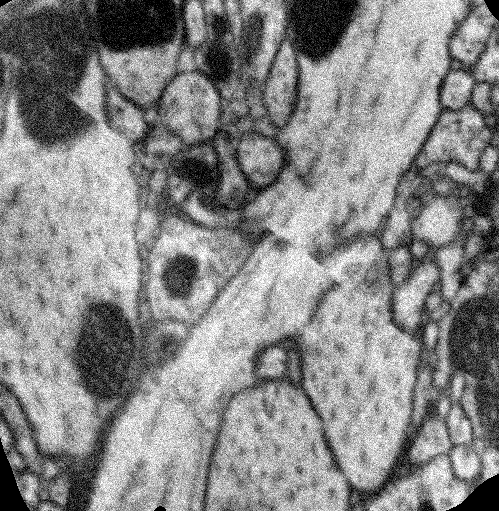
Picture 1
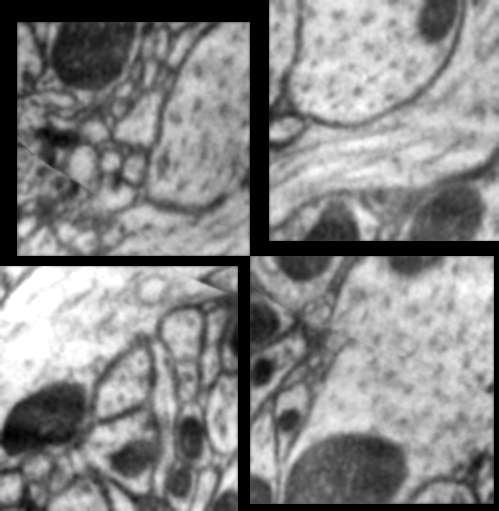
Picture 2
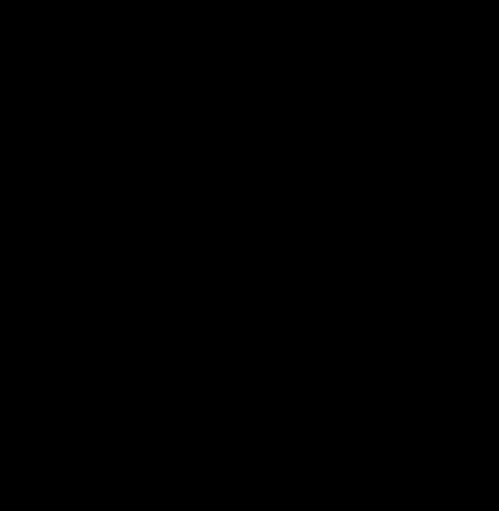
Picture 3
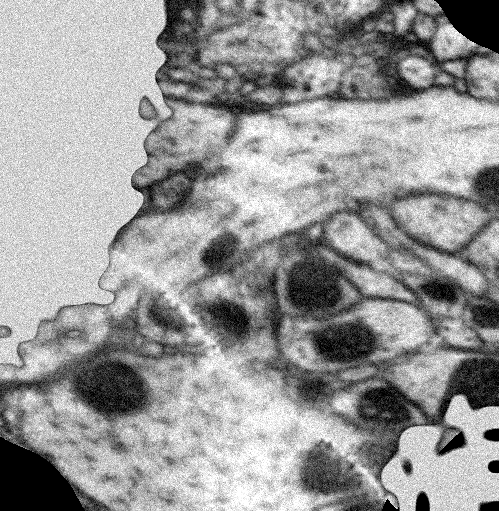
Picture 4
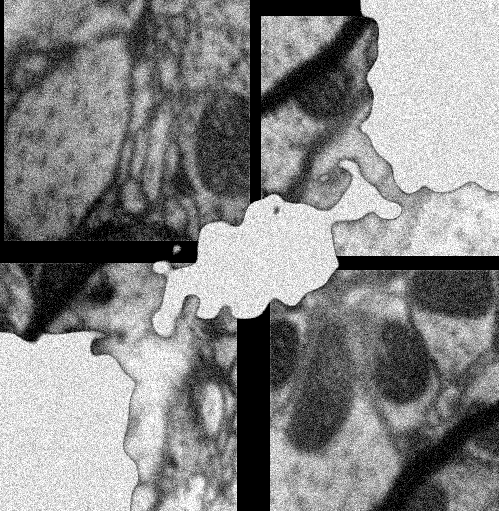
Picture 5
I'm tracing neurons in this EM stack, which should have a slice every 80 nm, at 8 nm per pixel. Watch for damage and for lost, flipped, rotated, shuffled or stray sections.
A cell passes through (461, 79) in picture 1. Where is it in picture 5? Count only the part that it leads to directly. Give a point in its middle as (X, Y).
(211, 407)

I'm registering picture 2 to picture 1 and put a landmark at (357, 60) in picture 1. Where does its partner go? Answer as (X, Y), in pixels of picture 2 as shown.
(45, 368)

